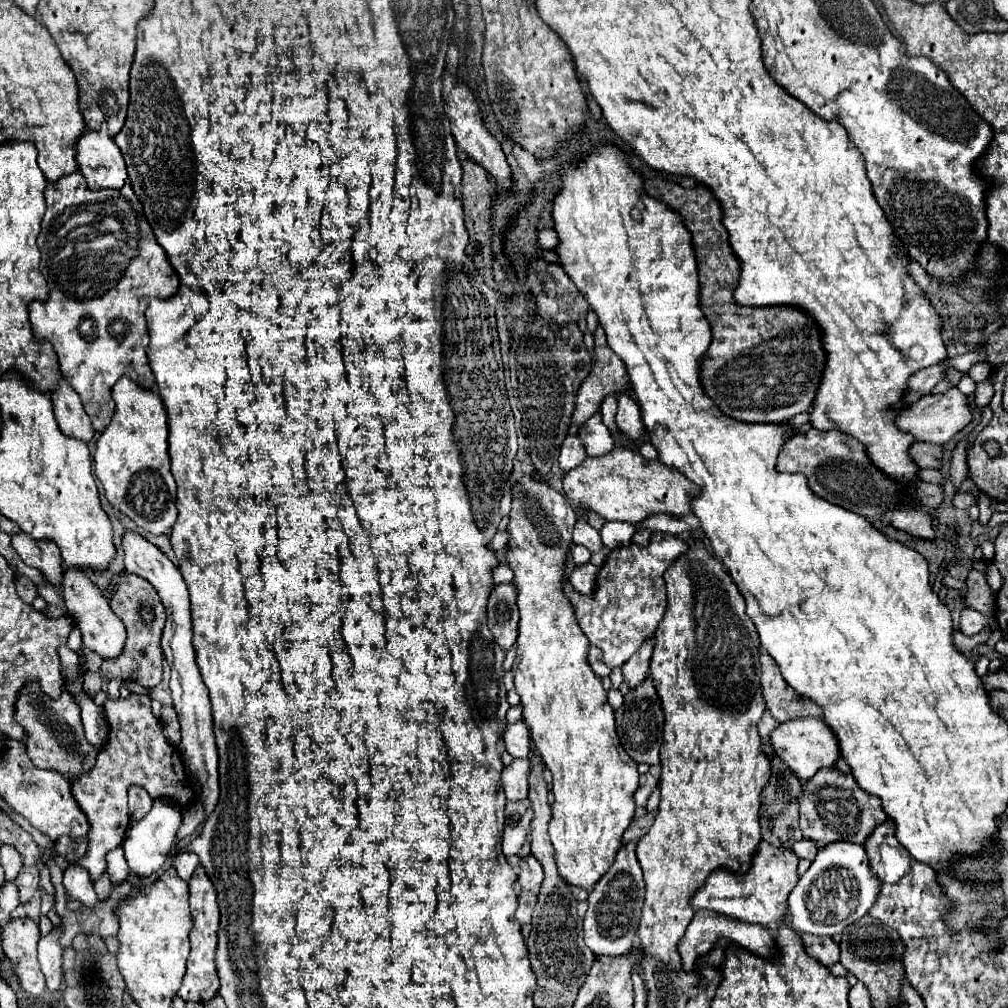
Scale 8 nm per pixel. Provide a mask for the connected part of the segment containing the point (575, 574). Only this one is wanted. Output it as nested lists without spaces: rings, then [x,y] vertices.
[[[587,562],[585,566],[579,566],[571,572],[569,582],[575,592],[583,596],[591,596],[595,592],[595,576],[597,576],[597,568],[591,562]]]

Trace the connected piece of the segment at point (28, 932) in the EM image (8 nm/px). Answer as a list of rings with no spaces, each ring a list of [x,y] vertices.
[[[15,918],[1,928],[3,952],[11,960],[21,988],[31,996],[41,996],[47,988],[37,962],[37,942],[39,928],[31,918]]]

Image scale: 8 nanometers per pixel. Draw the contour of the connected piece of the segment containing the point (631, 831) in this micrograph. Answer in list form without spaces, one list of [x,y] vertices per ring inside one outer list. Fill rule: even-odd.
[[[647,812],[643,818],[633,820],[633,824],[625,830],[621,842],[623,842],[623,844],[629,844],[629,842],[633,842],[633,840],[639,840],[639,838],[649,830],[649,826],[653,824],[653,818],[655,818],[655,812]]]

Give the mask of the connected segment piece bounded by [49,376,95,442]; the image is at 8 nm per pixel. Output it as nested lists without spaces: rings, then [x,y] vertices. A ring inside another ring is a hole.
[[[65,376],[57,382],[57,386],[53,388],[53,392],[49,396],[53,400],[55,418],[57,418],[61,432],[67,436],[79,438],[83,442],[93,440],[95,432],[93,432],[91,420],[85,414],[85,410],[81,408],[81,400],[77,400],[77,392],[73,392],[73,388],[69,388],[69,382],[65,380]]]

